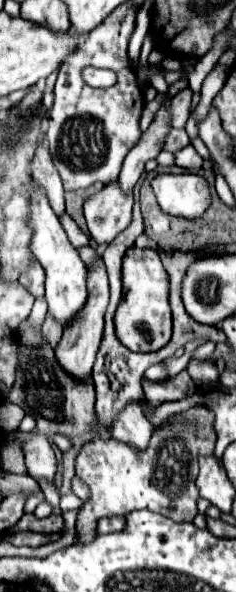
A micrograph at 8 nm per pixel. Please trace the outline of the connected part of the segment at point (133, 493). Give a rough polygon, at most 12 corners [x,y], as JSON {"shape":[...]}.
{"shape":[[207,406],[157,426],[147,450],[115,438],[75,458],[91,496],[77,538],[137,508],[197,514],[197,456],[213,456]]}

